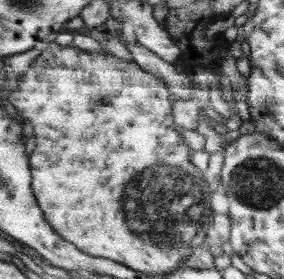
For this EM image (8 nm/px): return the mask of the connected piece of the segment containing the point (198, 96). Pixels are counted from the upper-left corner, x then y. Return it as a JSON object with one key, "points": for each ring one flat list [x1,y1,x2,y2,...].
{"points":[[195,86,194,98,175,100,173,108,174,122,181,130,200,129,199,113,209,104,209,88]]}

